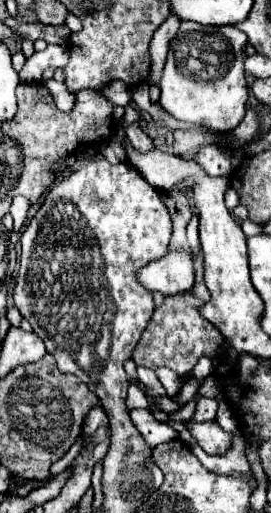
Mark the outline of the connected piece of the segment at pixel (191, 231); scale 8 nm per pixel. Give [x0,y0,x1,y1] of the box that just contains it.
[186,217,202,261]

